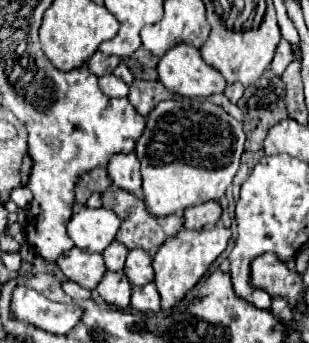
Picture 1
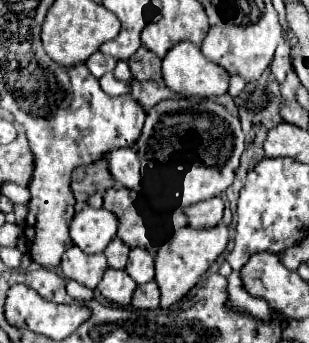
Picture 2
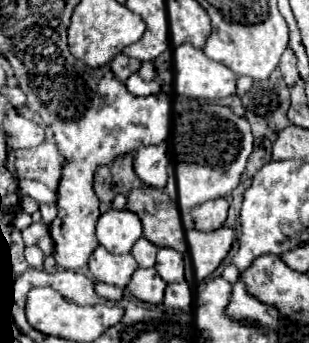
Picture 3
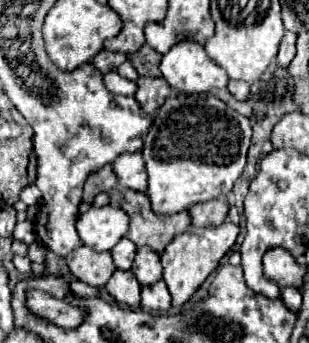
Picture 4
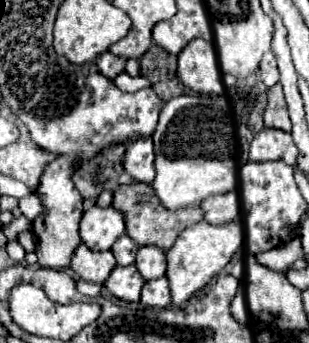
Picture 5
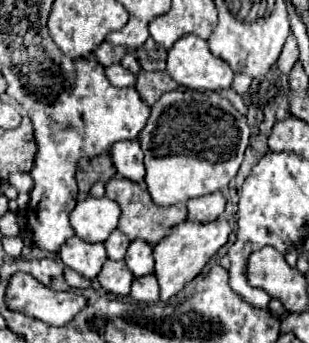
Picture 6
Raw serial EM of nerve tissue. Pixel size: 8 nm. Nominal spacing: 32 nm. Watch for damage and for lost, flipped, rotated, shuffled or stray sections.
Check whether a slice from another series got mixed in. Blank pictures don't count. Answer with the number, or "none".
none

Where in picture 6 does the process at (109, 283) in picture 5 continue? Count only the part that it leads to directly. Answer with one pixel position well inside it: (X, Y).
(116, 278)

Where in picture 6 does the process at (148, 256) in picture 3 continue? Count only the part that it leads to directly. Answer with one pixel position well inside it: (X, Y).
(117, 244)

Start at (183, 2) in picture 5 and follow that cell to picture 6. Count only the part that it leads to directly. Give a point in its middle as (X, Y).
(194, 12)

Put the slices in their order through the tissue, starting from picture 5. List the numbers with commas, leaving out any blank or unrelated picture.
5, 3, 2, 6, 1, 4

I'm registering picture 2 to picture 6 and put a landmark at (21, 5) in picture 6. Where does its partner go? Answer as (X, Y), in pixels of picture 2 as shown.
(12, 18)

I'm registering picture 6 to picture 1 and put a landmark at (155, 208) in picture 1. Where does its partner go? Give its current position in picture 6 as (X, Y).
(157, 200)

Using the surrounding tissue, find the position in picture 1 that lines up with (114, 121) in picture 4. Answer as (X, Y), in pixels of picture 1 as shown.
(108, 123)

